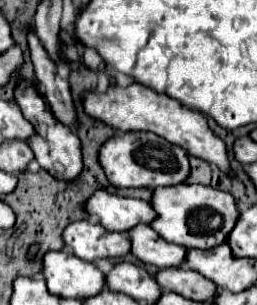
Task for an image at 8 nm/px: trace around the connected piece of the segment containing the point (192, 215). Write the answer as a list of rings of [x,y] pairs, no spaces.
[[[203,184],[159,186],[153,190],[151,206],[157,212],[157,218],[155,222],[151,222],[151,228],[163,240],[185,246],[185,248],[207,250],[207,248],[215,248],[223,244],[237,220],[237,208],[235,208],[233,196]]]

